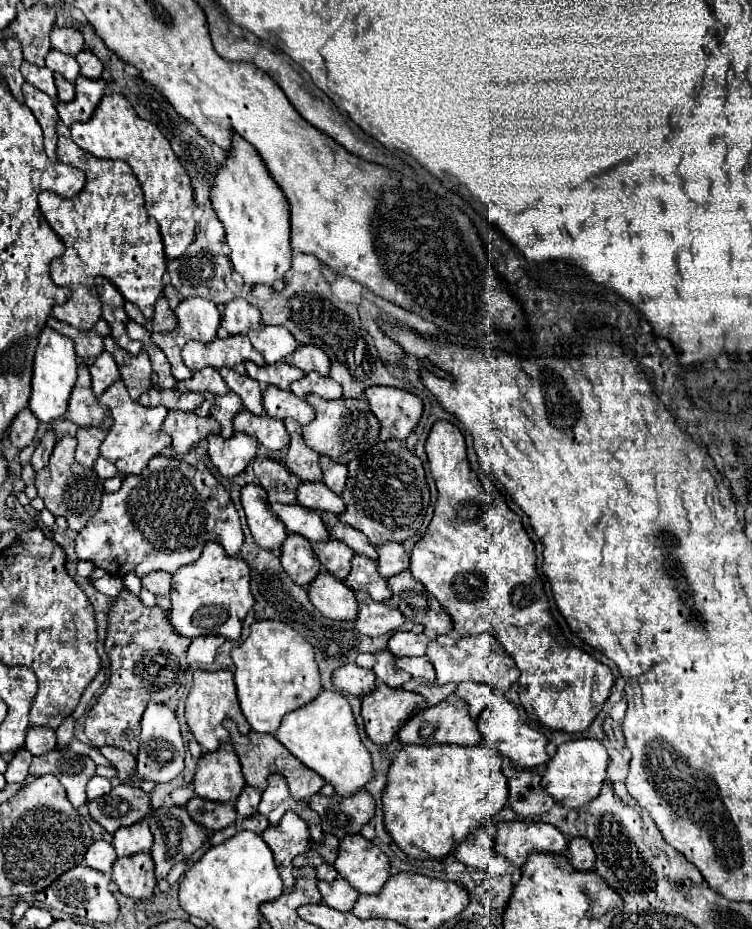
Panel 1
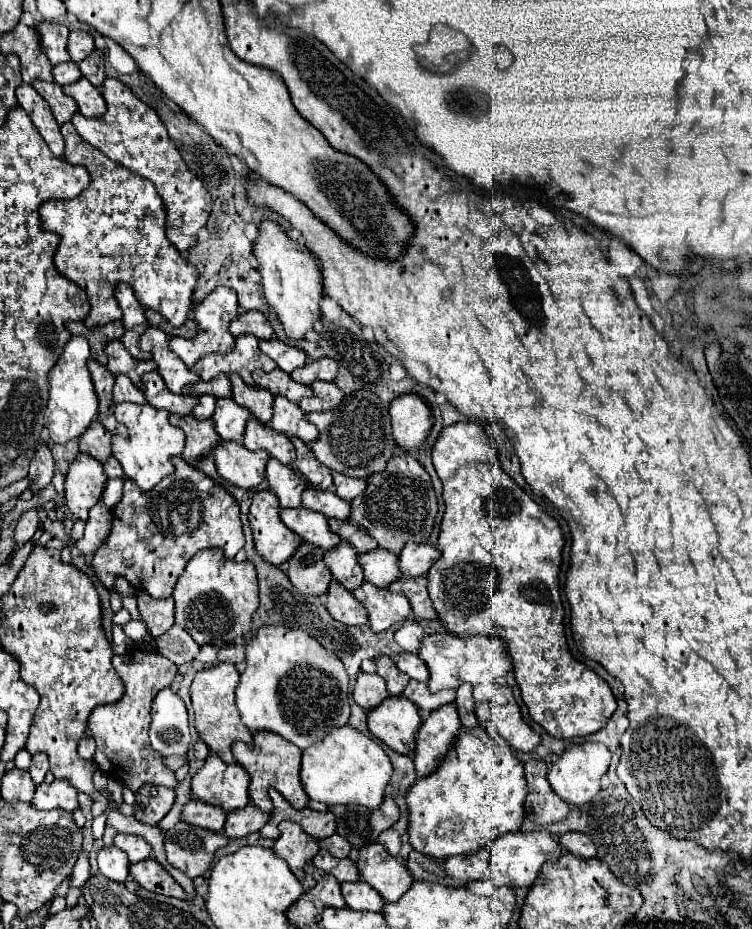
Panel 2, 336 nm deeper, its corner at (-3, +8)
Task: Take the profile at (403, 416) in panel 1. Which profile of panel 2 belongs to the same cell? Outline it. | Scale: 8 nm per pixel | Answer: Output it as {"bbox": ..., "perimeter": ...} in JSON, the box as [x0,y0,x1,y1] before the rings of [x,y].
{"bbox":[389,394,433,452],"perimeter":[[[401,394],[395,398],[395,402],[391,402],[389,414],[393,424],[393,438],[401,448],[411,452],[425,442],[433,420],[431,410],[423,398],[417,394]]]}

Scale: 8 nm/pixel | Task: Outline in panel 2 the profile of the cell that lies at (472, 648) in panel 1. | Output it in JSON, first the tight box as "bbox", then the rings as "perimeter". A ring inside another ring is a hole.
{"bbox":[397,632,513,703],"perimeter":[[[437,632],[437,634],[429,634],[423,638],[423,646],[419,648],[419,656],[409,654],[409,652],[399,654],[397,668],[413,680],[421,680],[421,682],[429,680],[431,692],[439,692],[443,688],[457,688],[463,682],[469,682],[473,686],[475,702],[480,703],[491,700],[491,698],[483,698],[483,695],[489,696],[491,694],[486,693],[496,692],[493,690],[495,689],[495,682],[499,678],[505,678],[505,674],[511,672],[513,664],[511,664],[511,656],[509,656],[505,642],[499,638],[483,636],[483,634],[457,636],[451,632]],[[429,674],[431,674],[431,678],[429,678]]]}

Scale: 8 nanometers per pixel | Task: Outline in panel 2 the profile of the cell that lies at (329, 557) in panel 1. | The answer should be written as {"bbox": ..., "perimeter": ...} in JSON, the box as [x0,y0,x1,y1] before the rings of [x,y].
{"bbox":[325,540,363,590],"perimeter":[[[343,540],[339,546],[325,552],[325,564],[333,578],[347,590],[355,590],[363,582],[363,568],[357,562],[357,550]]]}

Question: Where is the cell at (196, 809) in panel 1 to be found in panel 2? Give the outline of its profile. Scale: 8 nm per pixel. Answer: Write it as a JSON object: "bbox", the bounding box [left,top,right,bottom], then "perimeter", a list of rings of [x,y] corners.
{"bbox":[183,800,225,832],"perimeter":[[[191,800],[183,806],[183,820],[199,826],[199,828],[207,828],[213,832],[219,832],[225,824],[225,812],[219,810],[219,806],[211,806],[207,802],[201,800]]]}

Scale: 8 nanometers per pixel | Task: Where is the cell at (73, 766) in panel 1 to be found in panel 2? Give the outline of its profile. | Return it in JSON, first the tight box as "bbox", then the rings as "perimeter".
{"bbox":[31,780,79,812],"perimeter":[[[53,780],[51,784],[43,782],[37,786],[35,790],[35,798],[31,800],[35,808],[39,810],[51,810],[51,808],[61,808],[67,812],[73,812],[79,802],[77,802],[77,794],[73,786],[69,786],[69,782],[63,780]]]}

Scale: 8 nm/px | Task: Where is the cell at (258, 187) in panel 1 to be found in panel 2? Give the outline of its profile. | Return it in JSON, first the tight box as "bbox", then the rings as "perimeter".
{"bbox":[253,220,323,338],"perimeter":[[[261,220],[257,226],[257,238],[253,242],[253,256],[259,262],[261,286],[267,304],[277,312],[283,330],[291,338],[305,338],[319,320],[319,298],[323,296],[323,278],[317,268],[317,260],[301,242],[287,236],[287,232],[273,220]]]}

